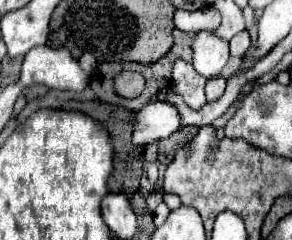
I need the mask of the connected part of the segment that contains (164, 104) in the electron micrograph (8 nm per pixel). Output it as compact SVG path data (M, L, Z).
M155 101L137 111L133 143L149 145L157 139L167 139L171 133L181 129L179 109L169 101Z

